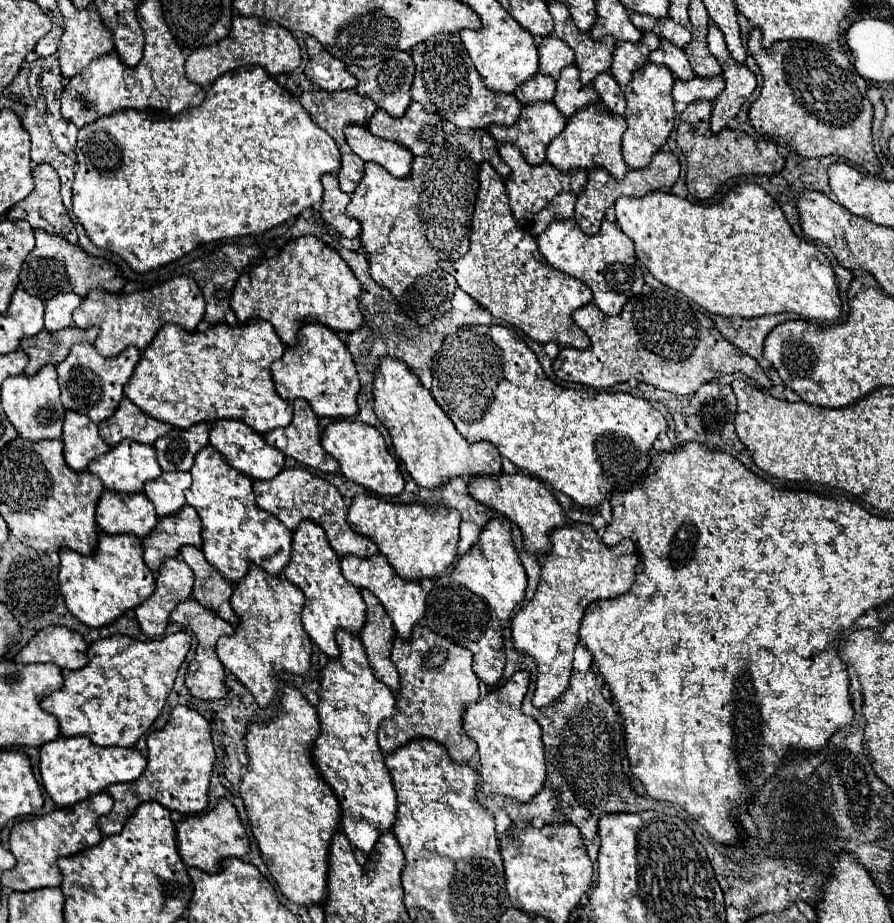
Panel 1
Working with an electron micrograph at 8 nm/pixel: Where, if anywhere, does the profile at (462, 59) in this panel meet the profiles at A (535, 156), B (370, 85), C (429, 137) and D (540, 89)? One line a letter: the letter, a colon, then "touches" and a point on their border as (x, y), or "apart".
A: touches (507, 126)
B: touches (413, 76)
C: touches (427, 110)
D: touches (517, 99)

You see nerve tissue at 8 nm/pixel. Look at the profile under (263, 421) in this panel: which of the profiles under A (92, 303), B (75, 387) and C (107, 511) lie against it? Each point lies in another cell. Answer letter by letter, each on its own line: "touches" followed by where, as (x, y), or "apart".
A: touches (170, 324)
B: touches (132, 374)
C: apart

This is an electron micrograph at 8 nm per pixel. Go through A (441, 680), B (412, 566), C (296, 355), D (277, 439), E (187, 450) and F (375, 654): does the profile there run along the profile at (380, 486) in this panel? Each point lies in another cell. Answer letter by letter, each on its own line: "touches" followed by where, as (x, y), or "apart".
A: apart
B: touches (379, 497)
C: touches (345, 418)
D: touches (328, 453)
E: apart
F: apart

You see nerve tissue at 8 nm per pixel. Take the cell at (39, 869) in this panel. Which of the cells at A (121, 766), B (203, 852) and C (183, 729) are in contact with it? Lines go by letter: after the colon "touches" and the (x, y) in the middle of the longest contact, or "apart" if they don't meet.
A: touches (82, 800)
B: apart
C: touches (106, 813)

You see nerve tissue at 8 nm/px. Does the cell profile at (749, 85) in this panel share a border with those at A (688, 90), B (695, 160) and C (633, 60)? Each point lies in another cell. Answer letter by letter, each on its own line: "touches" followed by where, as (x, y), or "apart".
A: touches (722, 89)
B: touches (710, 125)
C: apart

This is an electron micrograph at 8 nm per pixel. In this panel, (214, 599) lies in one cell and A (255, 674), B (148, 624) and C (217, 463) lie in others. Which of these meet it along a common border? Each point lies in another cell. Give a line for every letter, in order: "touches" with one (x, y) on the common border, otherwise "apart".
A: touches (233, 608)
B: touches (192, 572)
C: touches (216, 568)

